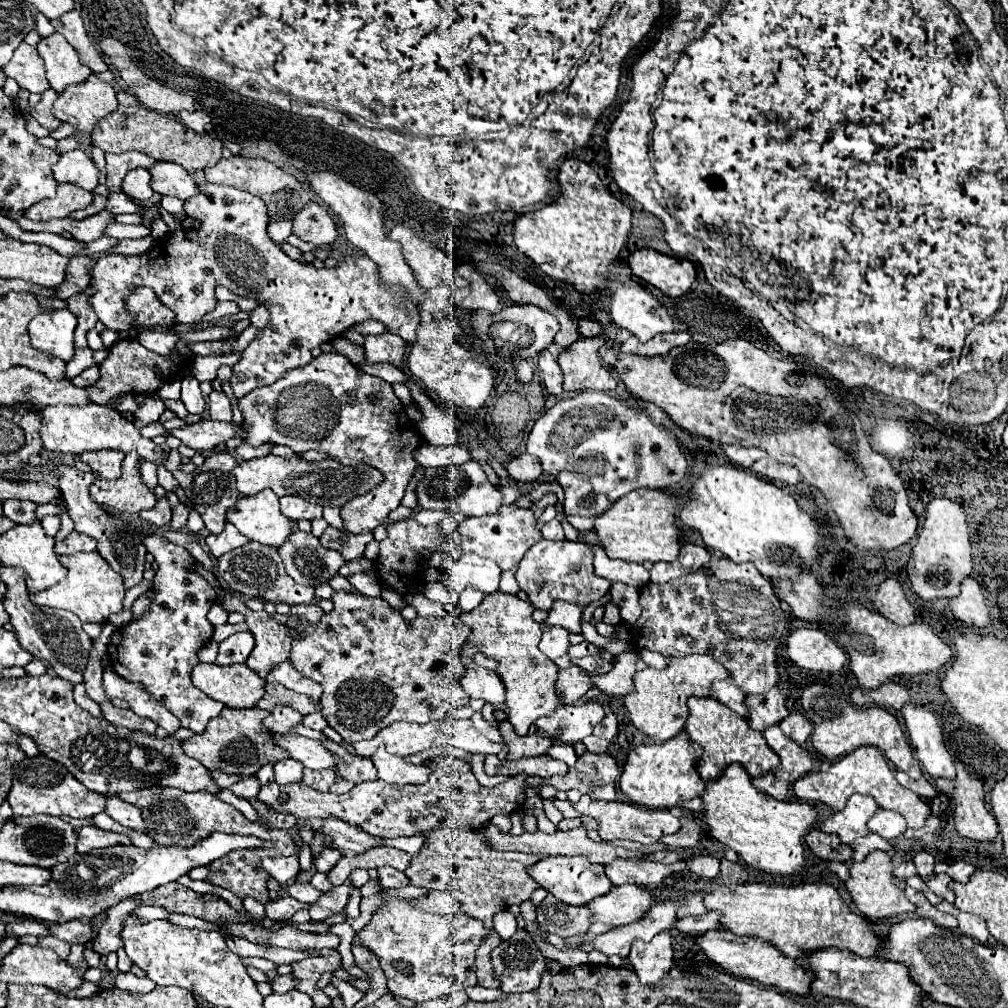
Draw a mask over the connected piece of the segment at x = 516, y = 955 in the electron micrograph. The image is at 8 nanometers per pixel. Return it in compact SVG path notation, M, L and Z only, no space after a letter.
M517 929L511 939L501 941L491 953L491 961L505 993L533 991L545 971L545 957L525 929Z

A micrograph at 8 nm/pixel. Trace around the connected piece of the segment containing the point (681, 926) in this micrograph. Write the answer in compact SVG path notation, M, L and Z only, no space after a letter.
M709 911L709 913L705 913L705 915L701 915L701 917L683 917L683 919L679 919L677 921L677 925L675 925L681 933L705 933L705 931L709 931L709 929L717 929L717 927L721 927L719 925L719 913L717 911Z

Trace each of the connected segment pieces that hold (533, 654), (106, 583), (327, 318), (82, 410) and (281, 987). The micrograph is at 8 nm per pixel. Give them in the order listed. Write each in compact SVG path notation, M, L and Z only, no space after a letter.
M497 591L493 595L487 595L477 609L461 615L461 619L473 629L469 641L479 645L481 653L499 661L497 673L507 687L505 711L517 735L525 735L539 717L553 715L563 703L555 689L559 667L545 653L539 651L543 629L537 621L533 621L533 611L535 607L529 601Z
M79 551L75 555L61 555L59 559L69 569L69 575L61 583L35 593L31 597L33 603L71 611L81 619L81 623L103 623L111 613L123 611L123 599L127 593L125 581L117 571L113 571L107 565L107 561L97 551L91 553Z
M201 183L199 189L201 193L195 199L185 201L185 211L201 221L201 229L167 233L145 255L107 255L93 267L91 285L97 291L89 303L107 329L123 331L133 327L133 317L125 311L123 299L137 285L155 289L157 297L175 313L177 323L195 323L211 313L217 305L217 285L261 301L271 311L271 319L233 367L231 387L235 397L275 383L293 367L305 367L311 363L311 349L369 319L385 323L391 333L401 335L407 343L417 337L419 313L399 309L399 303L407 299L405 291L401 287L383 287L371 259L346 256L337 269L317 269L311 263L295 261L267 235L269 217L263 199L215 183Z
M87 405L87 407L41 407L43 427L41 427L41 439L43 447L57 453L83 453L83 451L101 451L101 449L113 449L113 451L137 451L141 459L165 465L167 463L167 451L163 451L159 445L155 445L151 439L145 439L139 429L127 421L121 413L111 409L109 405Z
M279 975L279 977L271 979L269 983L271 983L273 991L277 991L277 993L287 993L287 991L291 991L295 987L295 979L291 975L283 975L283 977Z

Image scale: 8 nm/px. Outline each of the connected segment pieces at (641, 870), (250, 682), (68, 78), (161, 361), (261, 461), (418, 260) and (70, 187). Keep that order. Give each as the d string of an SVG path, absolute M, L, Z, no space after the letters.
M615 859L615 863L605 867L607 877L613 885L635 883L635 885L655 885L671 873L683 871L687 867L687 859L679 859L673 865L659 865L651 861L635 861L635 859Z
M201 663L191 673L191 681L211 699L223 701L227 707L247 709L255 707L265 691L265 679L261 679L247 665L207 665Z
M59 33L43 37L37 45L39 55L47 67L47 79L55 91L63 91L67 85L81 83L91 75L91 69L79 61L79 55L71 49L67 39Z
M175 333L175 335L177 335L177 345L175 345L171 357L161 357L159 353L145 349L137 339L121 339L121 341L117 341L111 347L113 351L109 349L107 359L99 365L101 379L95 385L91 385L93 403L109 403L111 397L115 397L119 393L155 393L165 383L169 383L173 379L181 379L187 371L191 371L193 359L197 357L191 351L193 343L183 341L179 337L179 333Z
M267 455L267 457L243 461L239 463L239 467L235 467L235 477L237 477L237 491L241 491L241 495L257 495L263 489L273 489L277 497L299 495L309 503L323 505L323 507L325 505L343 507L347 501L351 501L351 497L365 495L373 487L383 483L383 473L379 473L375 467L369 467L367 463L349 467L349 465L341 465L335 459L307 461L299 455L291 459Z
M397 225L389 231L389 237L399 241L403 245L403 255L411 269L415 271L415 277L419 279L419 285L429 289L437 285L449 285L453 287L455 279L455 265L449 259L447 253L433 247L431 243L419 239L413 235L411 229Z
M61 183L57 187L55 199L43 199L25 211L25 217L31 221L49 221L63 219L77 209L85 209L93 203L93 193L81 189L75 183Z

